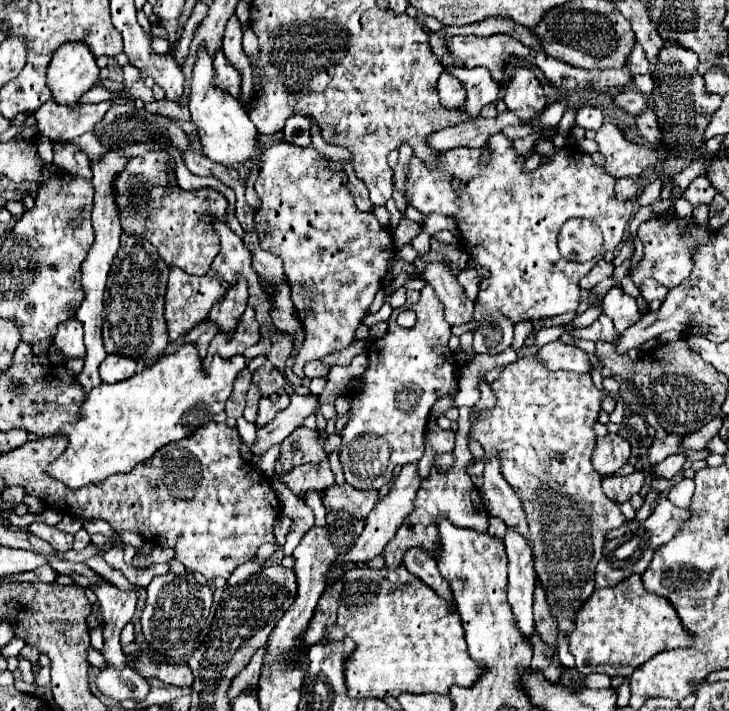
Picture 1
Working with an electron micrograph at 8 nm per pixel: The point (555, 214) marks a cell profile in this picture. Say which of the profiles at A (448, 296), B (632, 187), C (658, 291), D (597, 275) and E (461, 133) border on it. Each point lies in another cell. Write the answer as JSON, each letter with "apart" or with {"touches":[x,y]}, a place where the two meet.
{"A":{"touches":[473,310]},"B":{"touches":[616,194]},"C":"apart","D":{"touches":[584,276]},"E":{"touches":[459,147]}}

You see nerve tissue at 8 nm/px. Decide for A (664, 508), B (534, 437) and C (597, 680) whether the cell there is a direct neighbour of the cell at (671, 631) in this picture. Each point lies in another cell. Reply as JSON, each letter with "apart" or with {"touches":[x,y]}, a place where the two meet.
{"A":{"touches":[626,577]},"B":{"touches":[573,628]},"C":{"touches":[598,673]}}

